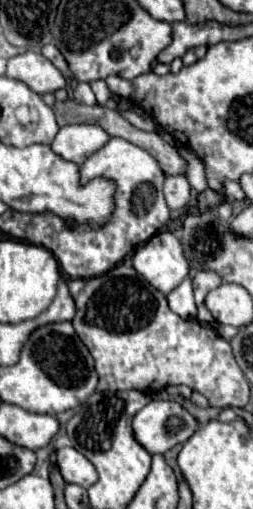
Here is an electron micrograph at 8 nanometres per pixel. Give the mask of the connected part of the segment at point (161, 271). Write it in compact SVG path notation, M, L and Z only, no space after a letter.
M159 232L133 254L133 268L159 292L169 294L189 274L189 262L171 232Z

